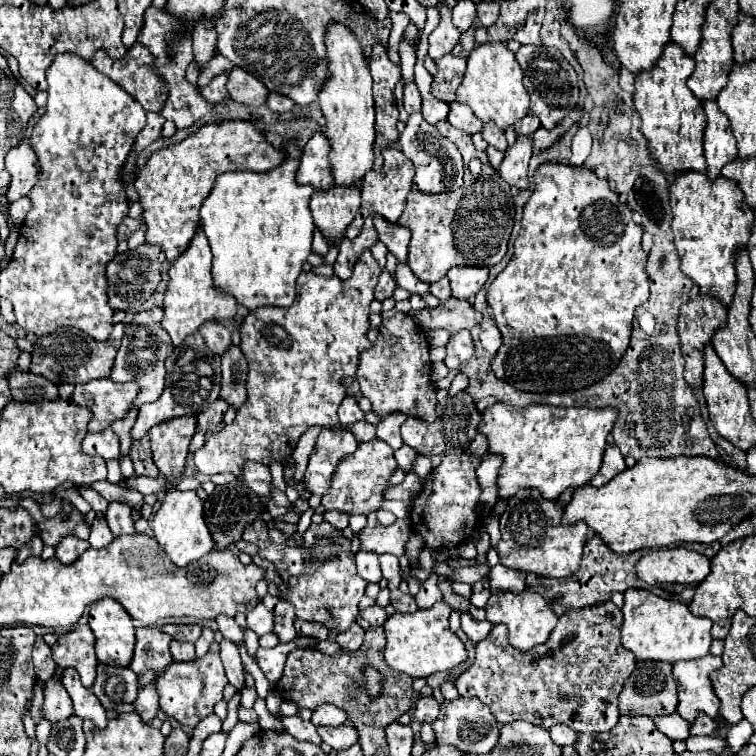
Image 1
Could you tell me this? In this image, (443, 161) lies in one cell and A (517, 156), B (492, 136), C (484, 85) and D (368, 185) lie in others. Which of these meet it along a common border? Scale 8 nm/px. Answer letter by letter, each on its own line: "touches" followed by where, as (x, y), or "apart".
A: apart
B: apart
C: apart
D: touches (410, 161)

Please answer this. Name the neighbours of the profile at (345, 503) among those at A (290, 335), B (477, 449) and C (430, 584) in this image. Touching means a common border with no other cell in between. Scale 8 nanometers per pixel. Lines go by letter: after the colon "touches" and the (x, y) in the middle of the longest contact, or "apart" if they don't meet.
A: touches (368, 440)
B: apart
C: apart

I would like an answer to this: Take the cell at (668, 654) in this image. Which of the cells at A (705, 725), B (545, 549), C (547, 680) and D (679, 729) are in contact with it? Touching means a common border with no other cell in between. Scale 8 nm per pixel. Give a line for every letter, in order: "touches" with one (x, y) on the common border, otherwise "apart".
A: apart
B: apart
C: touches (620, 637)
D: apart

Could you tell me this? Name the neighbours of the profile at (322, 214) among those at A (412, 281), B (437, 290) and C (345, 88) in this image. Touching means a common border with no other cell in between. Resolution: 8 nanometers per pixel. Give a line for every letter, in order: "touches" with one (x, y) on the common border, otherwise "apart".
A: apart
B: apart
C: touches (345, 186)

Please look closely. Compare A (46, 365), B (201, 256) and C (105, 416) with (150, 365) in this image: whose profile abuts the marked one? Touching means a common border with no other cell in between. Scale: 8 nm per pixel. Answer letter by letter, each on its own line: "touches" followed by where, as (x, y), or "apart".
A: touches (118, 350)
B: touches (164, 329)
C: touches (124, 382)

